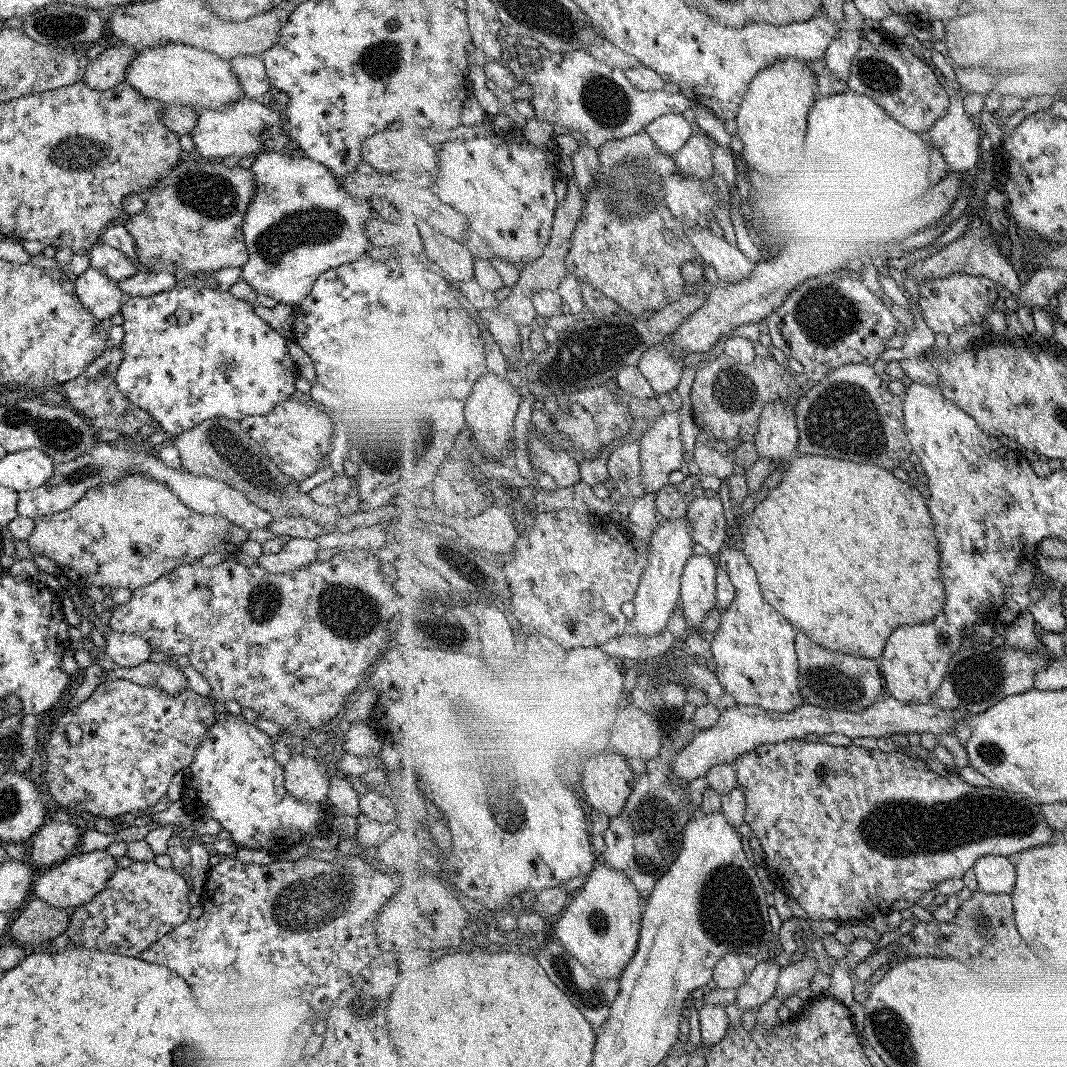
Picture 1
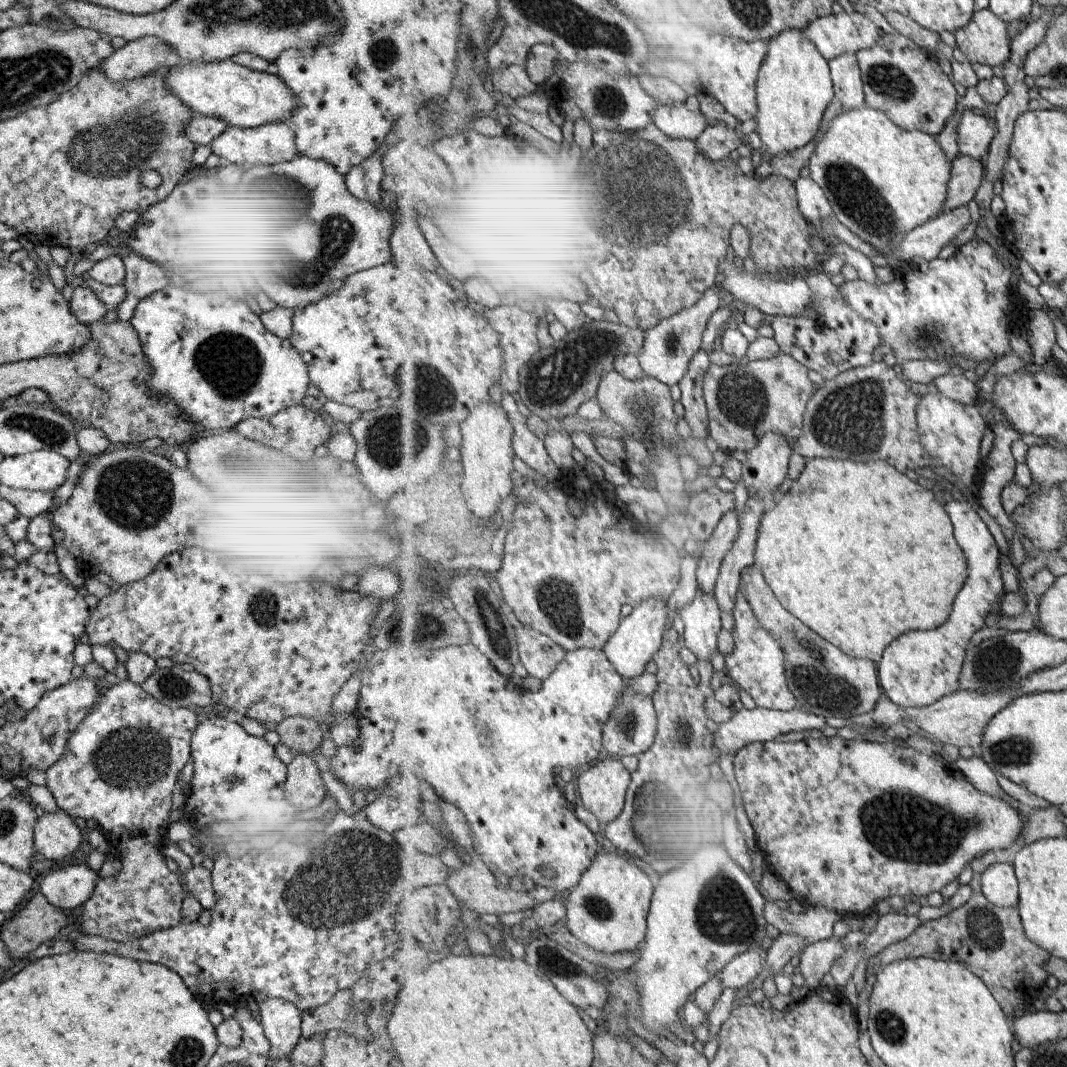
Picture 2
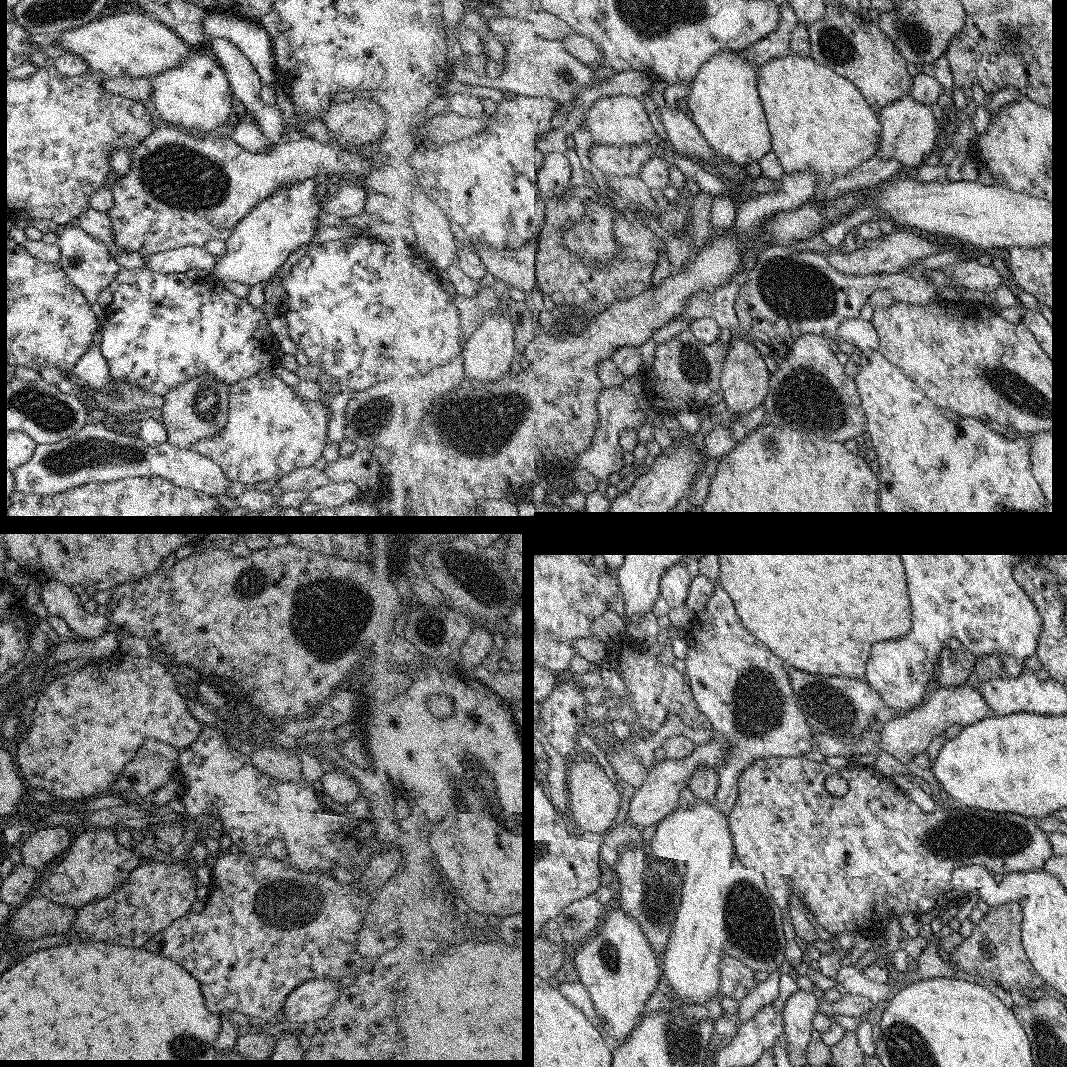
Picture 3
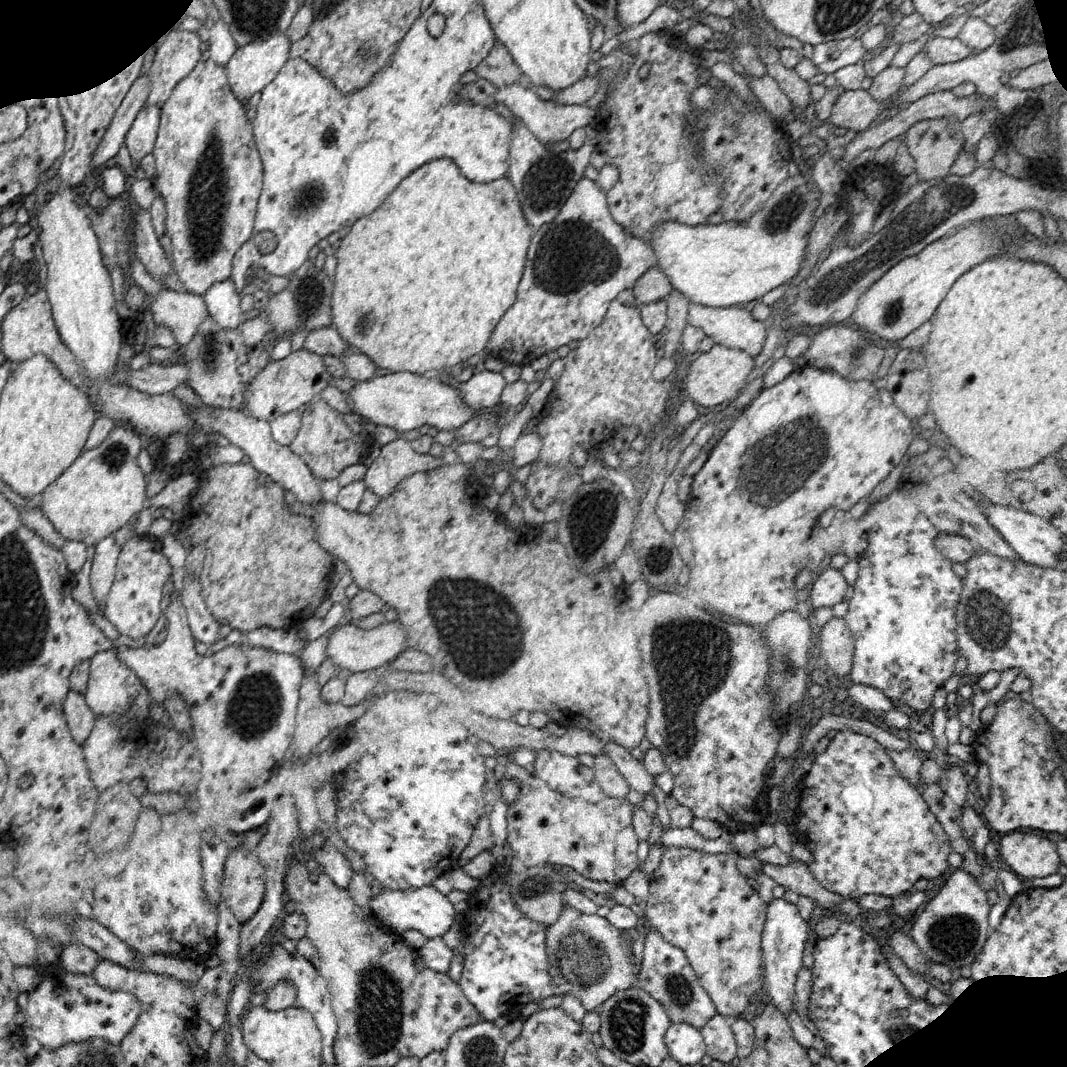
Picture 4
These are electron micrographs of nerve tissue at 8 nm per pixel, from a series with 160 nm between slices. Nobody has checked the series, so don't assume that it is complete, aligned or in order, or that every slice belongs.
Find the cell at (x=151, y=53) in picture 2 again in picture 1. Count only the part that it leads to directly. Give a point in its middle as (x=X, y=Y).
(x=107, y=70)

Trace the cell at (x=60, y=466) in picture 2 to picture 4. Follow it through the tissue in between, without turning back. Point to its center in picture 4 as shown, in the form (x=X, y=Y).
(x=687, y=1045)

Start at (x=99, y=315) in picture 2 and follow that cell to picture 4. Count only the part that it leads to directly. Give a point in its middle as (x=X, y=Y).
(x=475, y=1053)

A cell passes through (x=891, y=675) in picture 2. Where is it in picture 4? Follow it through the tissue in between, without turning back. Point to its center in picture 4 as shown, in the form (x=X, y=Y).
(x=328, y=157)

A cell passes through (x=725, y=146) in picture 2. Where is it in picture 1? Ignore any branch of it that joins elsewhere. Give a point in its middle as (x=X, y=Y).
(x=696, y=161)

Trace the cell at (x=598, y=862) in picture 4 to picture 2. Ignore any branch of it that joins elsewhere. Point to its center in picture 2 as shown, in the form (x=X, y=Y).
(x=297, y=431)

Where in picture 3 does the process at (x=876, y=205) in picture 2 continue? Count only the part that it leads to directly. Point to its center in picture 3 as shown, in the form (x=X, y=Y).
(x=821, y=123)

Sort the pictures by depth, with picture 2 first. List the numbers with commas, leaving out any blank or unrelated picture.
2, 1, 3, 4

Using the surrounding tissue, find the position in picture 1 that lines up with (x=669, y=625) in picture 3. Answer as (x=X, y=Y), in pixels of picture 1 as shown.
(x=685, y=605)

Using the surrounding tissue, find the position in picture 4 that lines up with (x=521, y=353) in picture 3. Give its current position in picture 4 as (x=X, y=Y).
(x=387, y=602)

